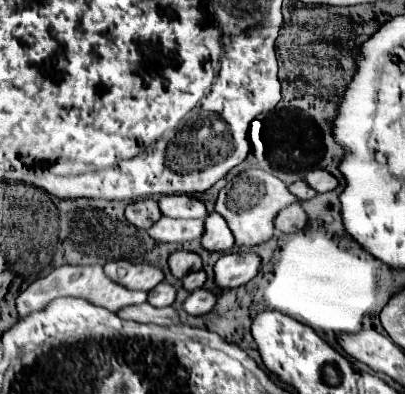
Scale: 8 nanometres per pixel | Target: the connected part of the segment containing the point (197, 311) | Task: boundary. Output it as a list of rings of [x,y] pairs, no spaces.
[[[195,290],[187,296],[187,300],[183,302],[183,310],[187,314],[193,314],[193,316],[203,316],[207,314],[213,306],[215,306],[215,296],[209,292],[209,290]]]

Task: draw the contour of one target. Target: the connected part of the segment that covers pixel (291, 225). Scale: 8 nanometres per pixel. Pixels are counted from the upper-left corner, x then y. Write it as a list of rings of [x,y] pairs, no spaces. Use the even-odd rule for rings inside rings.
[[[291,204],[291,206],[285,206],[273,220],[275,228],[279,232],[299,232],[305,228],[307,224],[307,214],[303,214],[303,208],[301,204]]]

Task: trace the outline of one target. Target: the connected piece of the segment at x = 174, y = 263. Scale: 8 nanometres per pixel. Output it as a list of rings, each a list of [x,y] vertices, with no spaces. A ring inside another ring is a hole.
[[[179,250],[179,252],[173,252],[169,256],[169,268],[171,268],[171,274],[175,278],[183,278],[189,272],[201,270],[201,258],[195,252]]]

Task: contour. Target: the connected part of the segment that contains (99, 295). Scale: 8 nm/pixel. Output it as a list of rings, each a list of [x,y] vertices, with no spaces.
[[[61,266],[61,268],[55,268],[49,274],[49,302],[55,298],[61,298],[61,296],[83,298],[83,300],[89,300],[91,304],[103,306],[107,310],[119,310],[123,306],[143,304],[147,300],[147,292],[127,290],[127,288],[107,280],[101,266]]]

